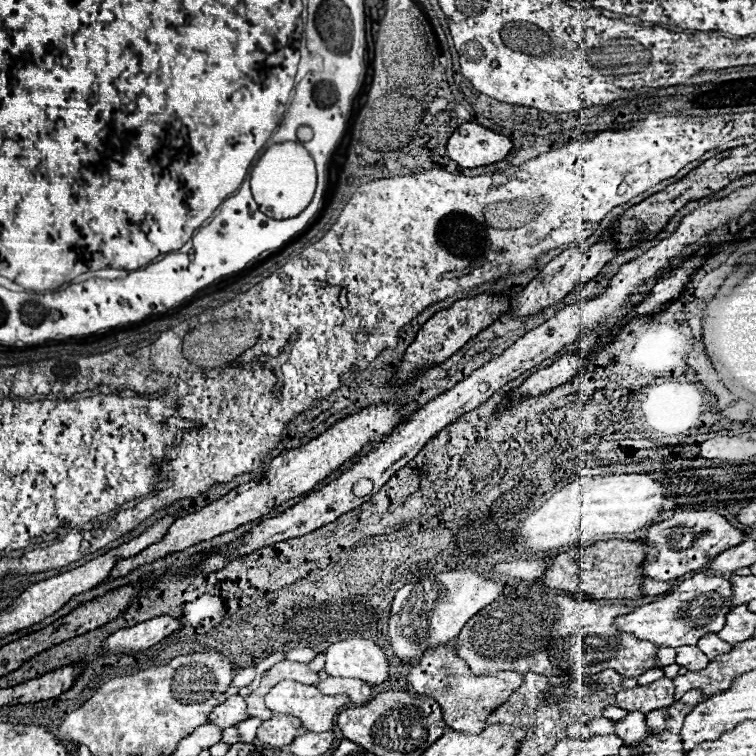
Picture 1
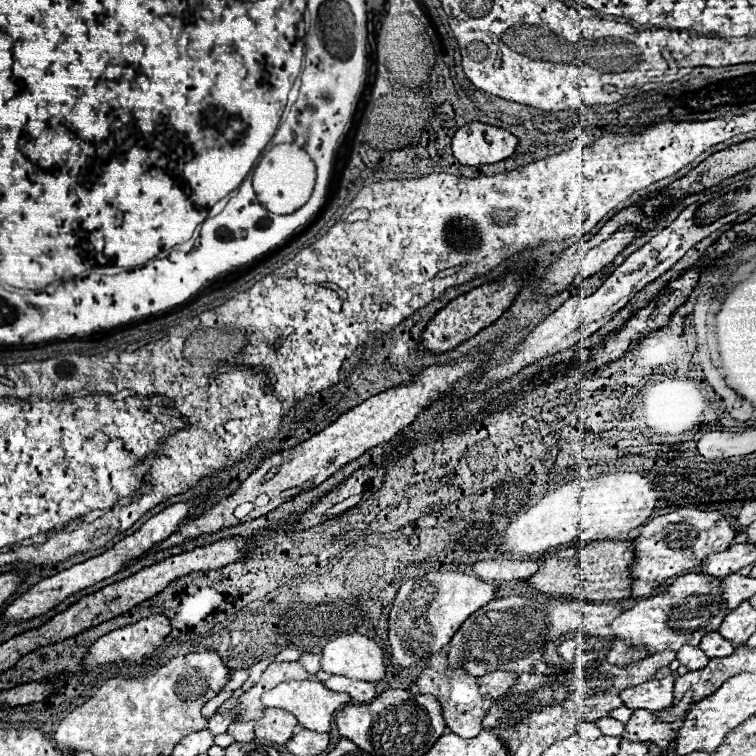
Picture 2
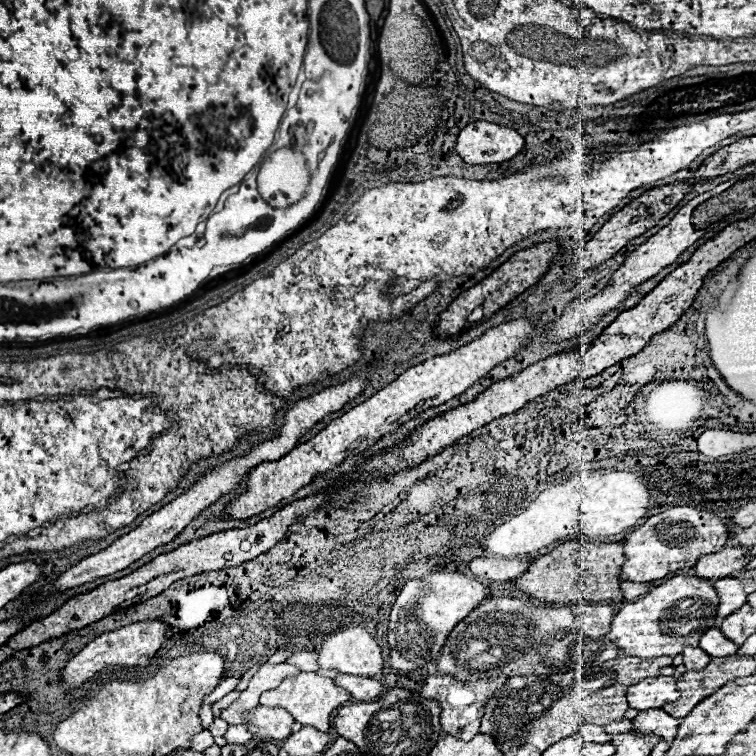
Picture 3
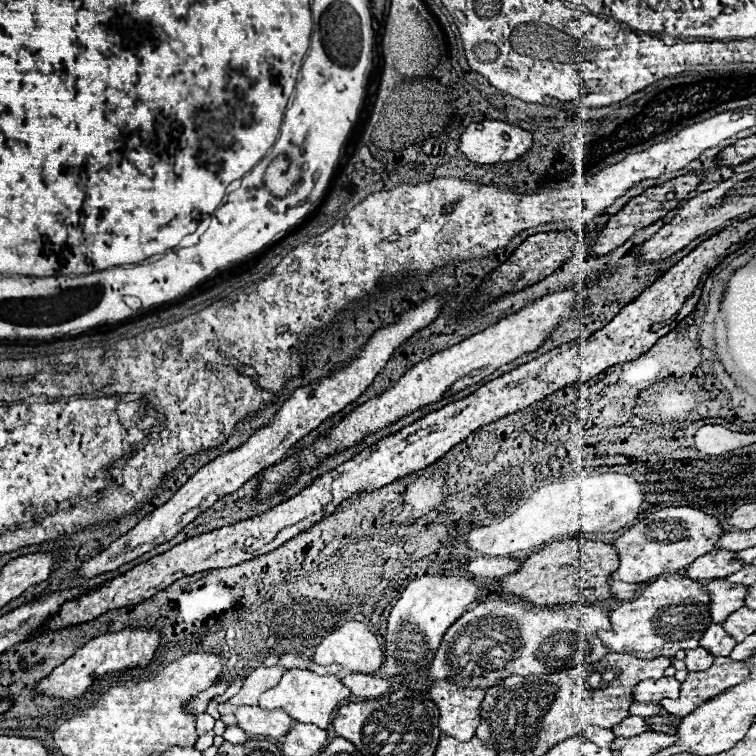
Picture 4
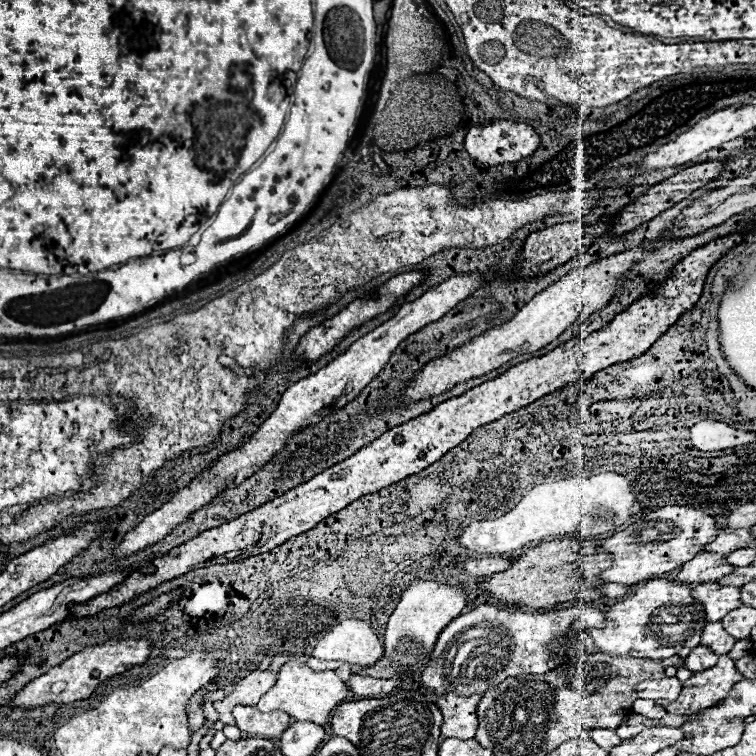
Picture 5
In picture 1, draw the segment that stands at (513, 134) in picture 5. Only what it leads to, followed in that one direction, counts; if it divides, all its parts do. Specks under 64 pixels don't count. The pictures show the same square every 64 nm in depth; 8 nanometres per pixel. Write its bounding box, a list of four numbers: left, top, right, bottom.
[448,124,512,168]

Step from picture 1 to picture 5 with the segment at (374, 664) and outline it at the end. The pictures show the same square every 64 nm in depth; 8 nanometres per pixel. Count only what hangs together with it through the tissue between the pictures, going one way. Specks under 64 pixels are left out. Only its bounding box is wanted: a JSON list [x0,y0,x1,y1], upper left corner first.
[312,620,384,666]

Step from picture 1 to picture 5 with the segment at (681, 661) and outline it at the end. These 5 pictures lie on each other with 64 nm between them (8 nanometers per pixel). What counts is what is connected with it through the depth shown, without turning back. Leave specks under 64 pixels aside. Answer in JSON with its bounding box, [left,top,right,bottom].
[686,646,718,672]

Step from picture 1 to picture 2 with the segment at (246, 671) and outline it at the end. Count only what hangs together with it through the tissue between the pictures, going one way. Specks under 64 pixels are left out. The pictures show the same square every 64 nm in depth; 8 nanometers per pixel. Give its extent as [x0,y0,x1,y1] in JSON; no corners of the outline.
[222,670,248,692]

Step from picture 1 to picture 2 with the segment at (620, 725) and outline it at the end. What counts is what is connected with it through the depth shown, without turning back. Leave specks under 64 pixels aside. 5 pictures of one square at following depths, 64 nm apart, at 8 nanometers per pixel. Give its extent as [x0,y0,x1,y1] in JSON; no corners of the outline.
[624,712,674,752]

